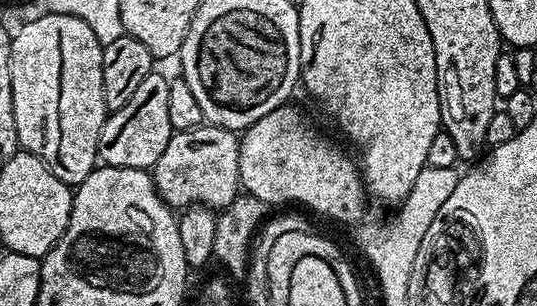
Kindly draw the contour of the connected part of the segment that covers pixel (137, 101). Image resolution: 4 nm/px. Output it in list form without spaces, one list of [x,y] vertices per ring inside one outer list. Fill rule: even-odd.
[[[153,72],[145,76],[143,83],[133,92],[133,97],[120,110],[108,113],[107,119],[99,126],[97,158],[102,165],[150,171],[157,164],[173,133],[169,124],[170,87],[169,78]]]

